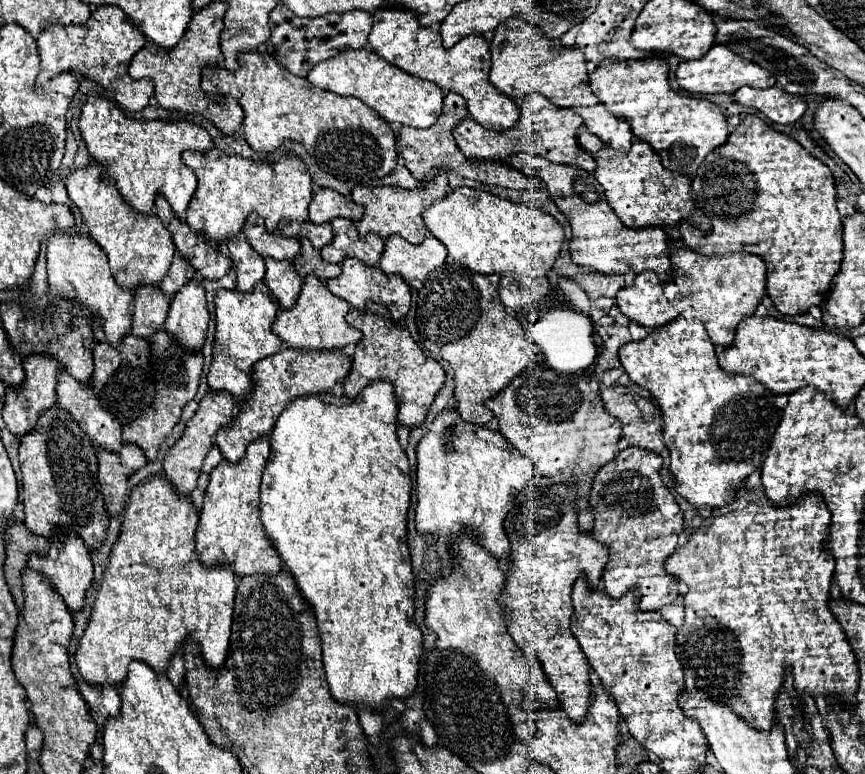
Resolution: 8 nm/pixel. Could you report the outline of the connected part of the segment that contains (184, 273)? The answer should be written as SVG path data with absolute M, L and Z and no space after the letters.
M176 251L174 261L172 261L166 277L160 281L160 287L172 297L174 291L180 289L182 285L186 285L192 277L194 277L194 267Z

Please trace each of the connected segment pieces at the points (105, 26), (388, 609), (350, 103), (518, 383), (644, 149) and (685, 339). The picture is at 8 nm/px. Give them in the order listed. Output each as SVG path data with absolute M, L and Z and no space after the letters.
M116 5L96 7L84 25L50 25L38 35L40 49L40 73L36 77L38 85L46 83L50 77L56 77L62 71L80 73L104 87L104 93L110 101L118 101L118 107L126 111L140 111L148 105L150 93L154 93L152 79L132 79L128 75L128 65L140 45L146 43L146 37L136 29L126 13Z
M386 379L372 381L366 385L366 389L360 391L356 399L338 397L336 395L322 393L322 395L302 395L296 397L286 405L282 415L278 417L272 433L270 433L270 457L262 475L260 485L260 517L266 529L266 535L276 545L286 569L294 575L296 585L304 599L310 603L310 607L316 613L318 631L322 637L322 653L324 653L324 671L326 681L330 685L330 693L340 703L366 703L370 707L380 707L388 697L408 697L416 689L416 677L418 677L418 659L422 655L422 631L414 623L414 577L412 577L412 565L410 565L410 551L408 551L408 527L406 527L406 515L410 507L410 467L404 449L398 443L396 435L396 397L394 397L394 385Z
M252 51L252 53L238 53L240 67L230 71L224 65L204 67L202 71L202 89L210 95L214 89L224 97L234 97L242 109L244 109L244 137L252 149L258 153L272 153L284 139L294 139L302 143L308 153L320 161L322 159L322 171L334 175L340 181L352 181L352 183L370 183L374 179L386 177L394 165L396 165L396 139L390 129L390 125L366 103L362 103L356 97L340 97L330 91L322 91L314 87L310 81L302 77L294 77L290 71L286 71L274 57L270 57L266 51Z
M532 361L506 389L484 405L498 417L500 433L518 451L530 457L538 473L556 481L566 477L576 479L578 515L582 517L580 527L592 531L594 515L588 503L592 481L598 469L614 461L620 453L618 441L622 437L622 423L606 411L600 393L590 387L588 377L578 373L558 373L546 363Z
M582 129L582 137L590 137L592 141L592 151L596 159L596 171L594 177L598 183L604 187L606 199L614 213L620 217L620 221L630 227L630 229L640 229L640 227L668 227L676 225L682 219L690 221L694 227L700 227L708 231L708 221L706 217L696 209L694 199L692 199L692 179L668 171L662 167L660 157L654 153L654 149L646 141L634 141L630 151L614 151L606 147L604 143L598 143L598 137L592 137L586 129Z
M678 315L674 321L666 323L664 327L660 329L654 329L646 335L646 339L640 339L640 341L630 341L630 343L624 343L620 349L618 349L618 359L622 363L622 367L626 369L626 373L630 375L630 379L640 385L642 389L648 389L652 399L660 405L660 411L662 411L662 423L664 423L664 441L670 449L670 457L672 457L672 463L670 463L670 471L676 479L676 491L690 503L694 505L696 509L708 505L708 507L722 507L722 505L728 505L732 499L734 499L734 493L736 489L748 479L748 475L758 469L766 457L766 451L770 447L770 441L774 437L774 431L776 431L776 425L780 421L780 413L778 413L778 407L774 403L774 393L770 393L770 389L766 389L762 383L758 383L754 377L750 375L742 375L742 373L726 373L724 369L720 369L718 365L718 357L716 357L716 351L714 351L714 345L702 325L702 321L698 319L686 319L682 315Z

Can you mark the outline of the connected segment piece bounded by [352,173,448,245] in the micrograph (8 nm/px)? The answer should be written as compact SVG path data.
M444 173L436 175L430 183L420 185L416 189L400 189L400 187L372 187L372 189L362 189L362 187L354 187L352 189L352 199L364 207L364 215L358 223L358 233L366 235L366 233L378 233L382 239L386 239L392 233L398 233L400 237L404 237L408 243L422 243L422 239L426 237L426 225L422 221L422 211L432 205L436 199L446 197L448 193L448 179Z

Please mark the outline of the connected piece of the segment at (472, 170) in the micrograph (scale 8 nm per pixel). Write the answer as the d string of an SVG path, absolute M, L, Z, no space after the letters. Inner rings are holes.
M446 93L444 97L444 109L442 109L442 115L438 117L436 125L428 127L428 129L416 129L416 127L402 127L400 129L400 137L398 137L398 151L402 153L404 161L406 161L406 167L410 169L410 173L416 177L416 179L424 179L424 175L430 171L430 169L452 169L456 171L458 175L462 177L468 177L468 179L474 179L474 181L480 181L480 183L488 183L488 185L500 185L500 187L508 187L508 189L518 189L518 191L524 191L524 189L532 189L536 185L534 179L526 177L524 173L512 169L508 163L504 161L480 161L480 159L470 159L466 157L454 137L452 137L452 129L456 127L456 119L464 119L468 115L468 109L466 109L466 101L462 97L458 97L458 93ZM500 165L506 165L510 167L510 171L506 171L506 179L504 181L498 181L498 167Z

